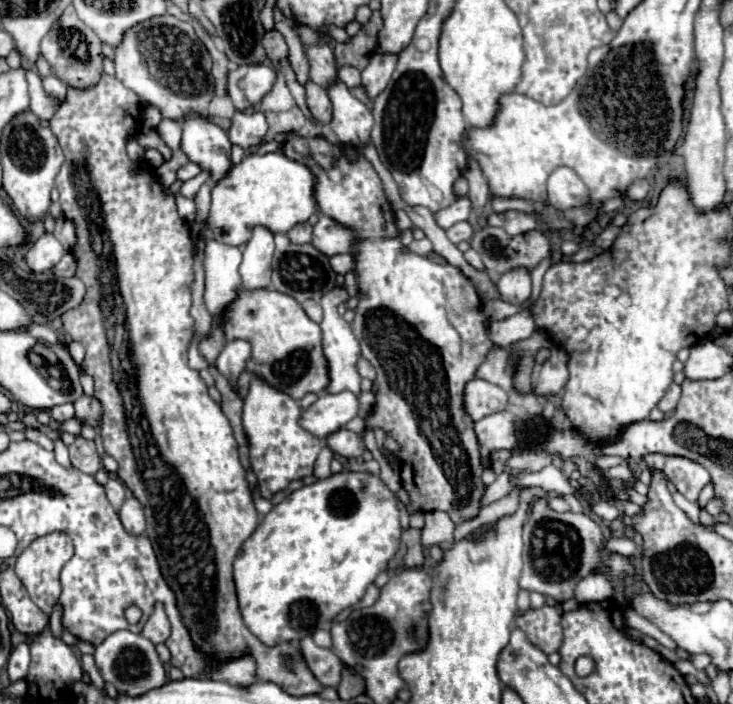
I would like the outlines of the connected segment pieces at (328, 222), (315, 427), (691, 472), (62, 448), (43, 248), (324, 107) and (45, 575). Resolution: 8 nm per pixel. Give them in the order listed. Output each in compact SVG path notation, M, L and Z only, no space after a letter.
M320 214L318 222L314 224L312 232L312 246L316 246L322 254L334 256L334 254L344 254L352 250L354 234L352 230L336 224L332 218Z
M340 392L340 394L320 394L320 400L316 400L310 408L302 410L300 416L300 426L304 426L304 430L312 430L312 434L316 434L316 438L326 440L330 434L334 434L336 430L344 428L348 420L352 420L358 414L358 398L352 392Z
M666 456L666 464L662 470L666 478L676 486L676 490L690 502L698 502L702 488L710 482L710 474L706 472L706 468L686 458Z
M56 438L54 440L54 454L56 454L56 460L64 466L70 466L70 460L68 460L68 446L62 442L62 438Z
M44 234L28 248L26 264L32 272L48 272L60 262L64 254L64 246L60 246L60 242L52 234Z
M312 80L306 82L306 104L308 104L312 116L318 122L322 122L322 124L330 122L330 118L332 118L330 98L328 98L326 90L322 86L318 86L318 84L314 84Z
M52 532L46 534L42 538L36 538L18 558L16 558L16 576L22 580L22 584L26 586L30 598L34 598L36 606L50 616L52 606L58 602L60 596L60 570L62 566L72 558L74 548L72 548L72 540L64 534L64 532Z

